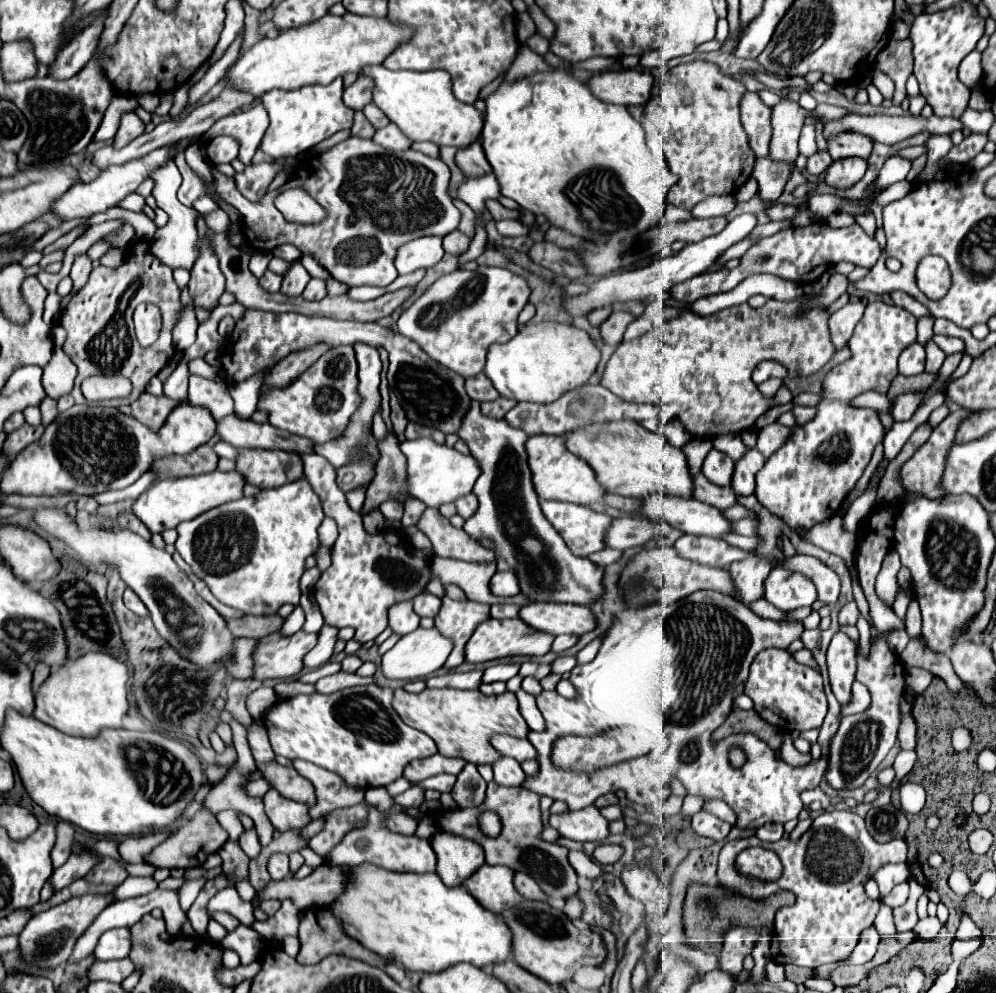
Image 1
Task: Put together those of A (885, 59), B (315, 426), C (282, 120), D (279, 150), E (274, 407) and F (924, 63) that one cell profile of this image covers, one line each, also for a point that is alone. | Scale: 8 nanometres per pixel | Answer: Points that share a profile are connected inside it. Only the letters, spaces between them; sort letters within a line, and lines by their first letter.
A
B E
C D
F

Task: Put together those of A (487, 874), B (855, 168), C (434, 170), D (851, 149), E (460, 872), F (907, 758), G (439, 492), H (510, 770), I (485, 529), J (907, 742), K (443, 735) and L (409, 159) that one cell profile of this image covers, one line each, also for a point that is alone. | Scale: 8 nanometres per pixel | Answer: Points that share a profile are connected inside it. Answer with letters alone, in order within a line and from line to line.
A
B
C L
D
E
F
G
H
I
J
K

